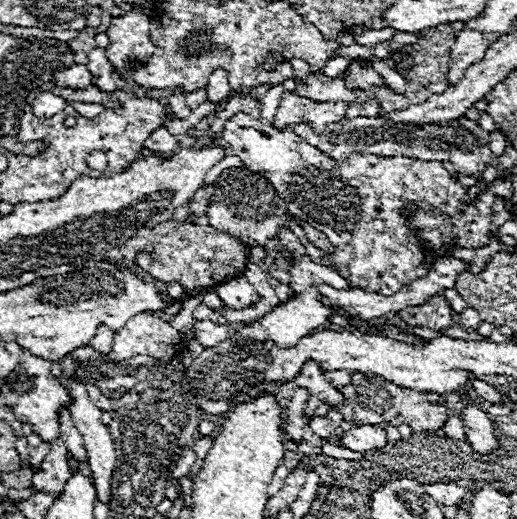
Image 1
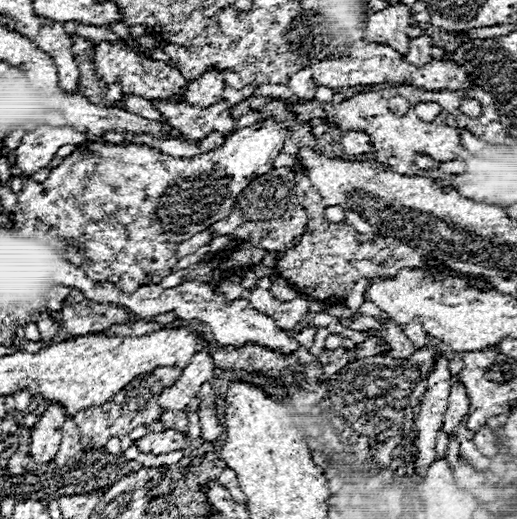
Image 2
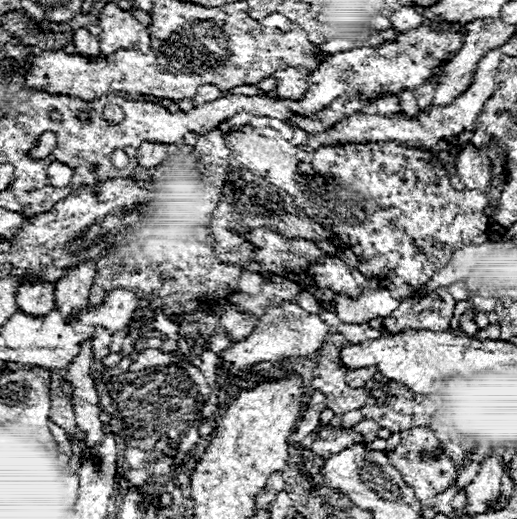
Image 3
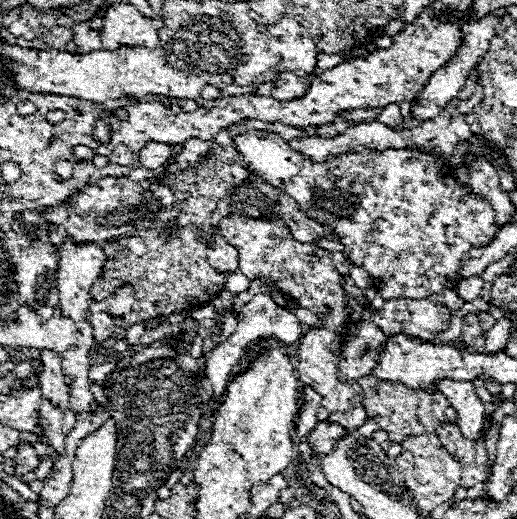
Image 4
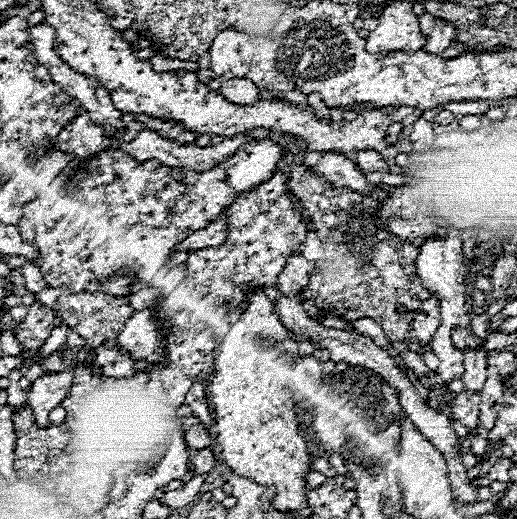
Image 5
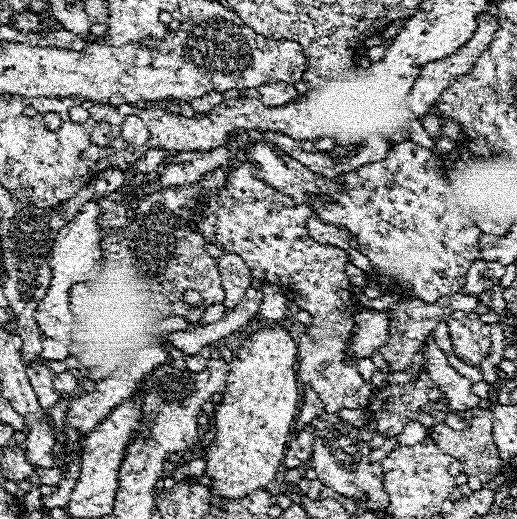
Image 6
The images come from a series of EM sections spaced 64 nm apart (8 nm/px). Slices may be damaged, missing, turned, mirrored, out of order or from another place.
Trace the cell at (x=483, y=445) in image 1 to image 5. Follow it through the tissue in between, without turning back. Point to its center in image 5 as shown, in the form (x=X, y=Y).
(x=49, y=390)

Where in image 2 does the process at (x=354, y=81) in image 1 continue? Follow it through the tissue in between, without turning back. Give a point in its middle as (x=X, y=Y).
(x=138, y=75)

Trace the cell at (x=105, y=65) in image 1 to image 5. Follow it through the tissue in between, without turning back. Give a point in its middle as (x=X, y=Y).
(x=443, y=32)

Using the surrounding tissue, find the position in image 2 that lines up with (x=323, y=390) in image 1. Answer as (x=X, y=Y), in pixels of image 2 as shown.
(x=187, y=388)

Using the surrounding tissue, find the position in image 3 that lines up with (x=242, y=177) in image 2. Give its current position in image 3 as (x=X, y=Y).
(x=274, y=173)

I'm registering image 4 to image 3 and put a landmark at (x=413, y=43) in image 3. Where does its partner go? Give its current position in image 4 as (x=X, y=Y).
(x=406, y=49)

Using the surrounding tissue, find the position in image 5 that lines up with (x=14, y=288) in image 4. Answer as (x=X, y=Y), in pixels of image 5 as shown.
(x=508, y=293)

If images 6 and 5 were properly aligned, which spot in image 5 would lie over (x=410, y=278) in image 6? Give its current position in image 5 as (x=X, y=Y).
(x=96, y=271)

